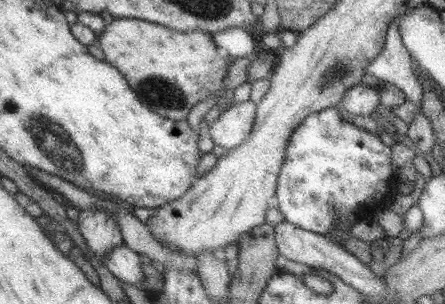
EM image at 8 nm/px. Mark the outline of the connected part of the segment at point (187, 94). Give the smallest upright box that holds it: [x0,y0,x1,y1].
[98,17,233,122]

